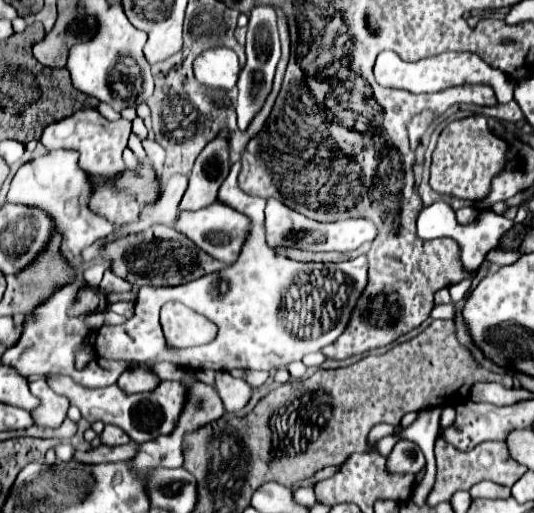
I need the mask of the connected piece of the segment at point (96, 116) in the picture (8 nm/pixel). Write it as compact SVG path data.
M80 109L72 117L66 117L62 121L56 121L48 125L42 133L42 143L46 149L74 149L80 153L80 167L92 177L94 181L94 199L90 201L90 209L96 213L106 215L110 221L128 221L124 213L120 213L120 201L112 197L112 187L110 181L114 175L126 169L122 161L122 151L128 145L128 135L130 135L130 121L118 119L118 121L108 121L104 119L96 109Z

